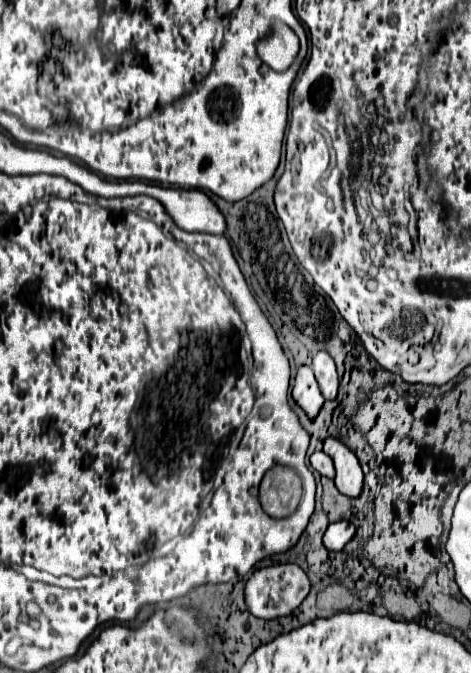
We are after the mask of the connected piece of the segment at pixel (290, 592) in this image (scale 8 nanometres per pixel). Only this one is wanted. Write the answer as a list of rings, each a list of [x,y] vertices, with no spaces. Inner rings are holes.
[[[278,564],[278,566],[268,566],[252,572],[244,588],[244,600],[250,614],[272,620],[272,618],[288,616],[294,608],[302,604],[308,592],[310,592],[310,580],[306,572],[298,568],[298,564]]]

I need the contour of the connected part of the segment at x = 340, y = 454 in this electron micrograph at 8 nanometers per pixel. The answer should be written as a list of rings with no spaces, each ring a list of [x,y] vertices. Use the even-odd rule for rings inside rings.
[[[332,436],[324,440],[324,452],[332,456],[334,466],[336,466],[336,478],[334,478],[336,488],[346,496],[352,496],[352,498],[358,496],[362,490],[364,474],[362,474],[356,454]]]

